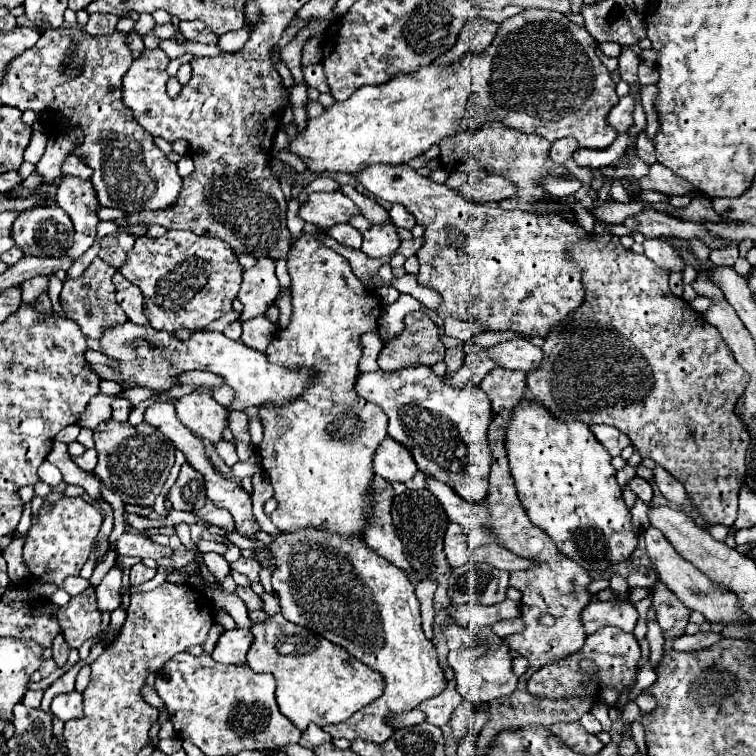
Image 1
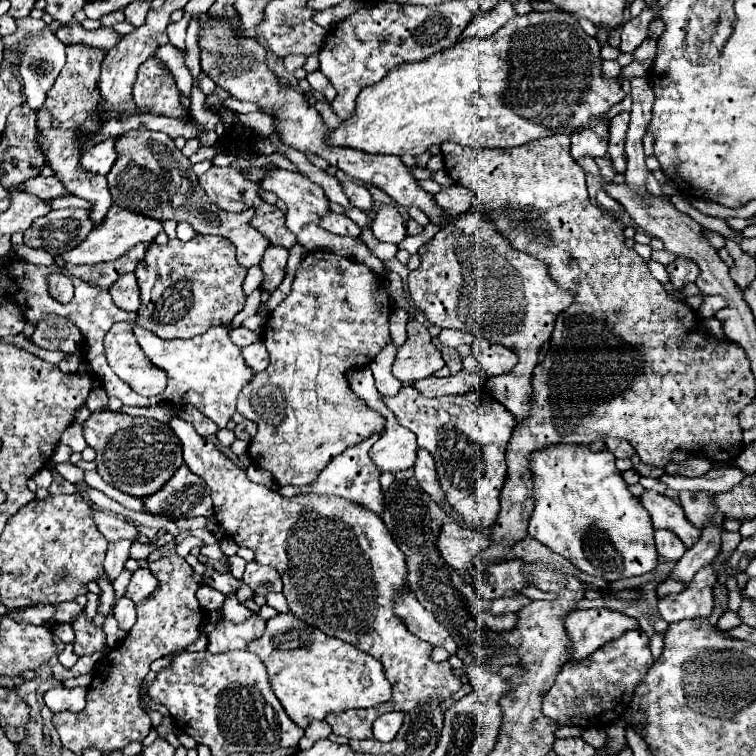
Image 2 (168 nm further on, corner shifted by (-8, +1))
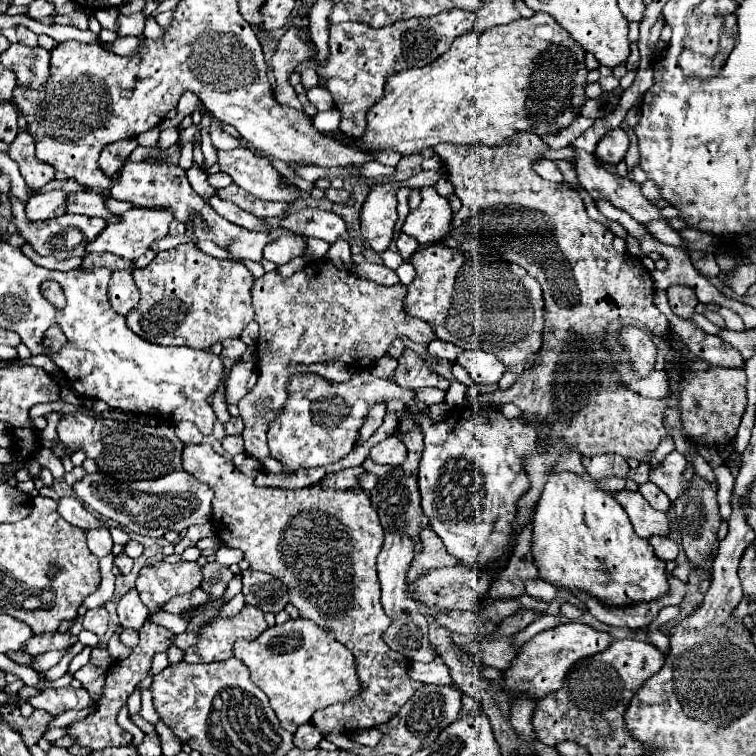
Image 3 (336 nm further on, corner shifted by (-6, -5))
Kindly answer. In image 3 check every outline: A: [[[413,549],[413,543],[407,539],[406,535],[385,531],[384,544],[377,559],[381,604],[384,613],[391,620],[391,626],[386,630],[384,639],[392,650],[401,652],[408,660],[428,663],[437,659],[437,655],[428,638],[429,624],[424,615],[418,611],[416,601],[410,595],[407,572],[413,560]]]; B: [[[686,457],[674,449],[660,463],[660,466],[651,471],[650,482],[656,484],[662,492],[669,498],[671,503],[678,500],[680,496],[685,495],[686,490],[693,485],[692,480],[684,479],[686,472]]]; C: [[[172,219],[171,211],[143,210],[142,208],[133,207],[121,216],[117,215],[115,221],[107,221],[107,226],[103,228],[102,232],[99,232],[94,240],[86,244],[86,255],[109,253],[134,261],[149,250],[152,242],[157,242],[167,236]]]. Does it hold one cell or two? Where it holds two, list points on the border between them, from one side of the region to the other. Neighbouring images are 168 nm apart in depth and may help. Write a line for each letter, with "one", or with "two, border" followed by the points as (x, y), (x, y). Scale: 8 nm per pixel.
A: one
B: one
C: one

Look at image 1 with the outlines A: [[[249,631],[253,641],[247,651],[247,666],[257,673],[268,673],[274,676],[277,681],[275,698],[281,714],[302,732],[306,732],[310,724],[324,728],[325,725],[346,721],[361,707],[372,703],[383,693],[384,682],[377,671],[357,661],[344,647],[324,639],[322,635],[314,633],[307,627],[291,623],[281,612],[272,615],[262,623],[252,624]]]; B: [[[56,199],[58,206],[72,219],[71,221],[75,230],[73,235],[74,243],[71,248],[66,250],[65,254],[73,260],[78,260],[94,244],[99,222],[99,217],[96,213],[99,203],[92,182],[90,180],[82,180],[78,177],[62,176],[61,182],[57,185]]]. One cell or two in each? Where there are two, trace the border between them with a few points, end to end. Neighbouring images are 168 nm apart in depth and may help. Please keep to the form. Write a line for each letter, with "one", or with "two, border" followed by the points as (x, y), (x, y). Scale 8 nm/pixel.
A: one
B: one

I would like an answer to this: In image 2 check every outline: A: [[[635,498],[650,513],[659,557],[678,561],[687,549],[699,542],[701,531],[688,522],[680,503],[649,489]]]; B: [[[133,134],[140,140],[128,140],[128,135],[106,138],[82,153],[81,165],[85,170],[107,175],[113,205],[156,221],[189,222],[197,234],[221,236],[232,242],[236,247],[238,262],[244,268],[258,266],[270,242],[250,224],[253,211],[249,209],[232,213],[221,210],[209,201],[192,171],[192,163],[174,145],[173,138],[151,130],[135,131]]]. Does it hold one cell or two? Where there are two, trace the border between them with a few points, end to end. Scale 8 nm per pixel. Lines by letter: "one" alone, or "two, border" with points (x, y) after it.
A: two, border (655, 529), (669, 529), (686, 549)
B: two, border (119, 137), (115, 141), (116, 158), (107, 174)

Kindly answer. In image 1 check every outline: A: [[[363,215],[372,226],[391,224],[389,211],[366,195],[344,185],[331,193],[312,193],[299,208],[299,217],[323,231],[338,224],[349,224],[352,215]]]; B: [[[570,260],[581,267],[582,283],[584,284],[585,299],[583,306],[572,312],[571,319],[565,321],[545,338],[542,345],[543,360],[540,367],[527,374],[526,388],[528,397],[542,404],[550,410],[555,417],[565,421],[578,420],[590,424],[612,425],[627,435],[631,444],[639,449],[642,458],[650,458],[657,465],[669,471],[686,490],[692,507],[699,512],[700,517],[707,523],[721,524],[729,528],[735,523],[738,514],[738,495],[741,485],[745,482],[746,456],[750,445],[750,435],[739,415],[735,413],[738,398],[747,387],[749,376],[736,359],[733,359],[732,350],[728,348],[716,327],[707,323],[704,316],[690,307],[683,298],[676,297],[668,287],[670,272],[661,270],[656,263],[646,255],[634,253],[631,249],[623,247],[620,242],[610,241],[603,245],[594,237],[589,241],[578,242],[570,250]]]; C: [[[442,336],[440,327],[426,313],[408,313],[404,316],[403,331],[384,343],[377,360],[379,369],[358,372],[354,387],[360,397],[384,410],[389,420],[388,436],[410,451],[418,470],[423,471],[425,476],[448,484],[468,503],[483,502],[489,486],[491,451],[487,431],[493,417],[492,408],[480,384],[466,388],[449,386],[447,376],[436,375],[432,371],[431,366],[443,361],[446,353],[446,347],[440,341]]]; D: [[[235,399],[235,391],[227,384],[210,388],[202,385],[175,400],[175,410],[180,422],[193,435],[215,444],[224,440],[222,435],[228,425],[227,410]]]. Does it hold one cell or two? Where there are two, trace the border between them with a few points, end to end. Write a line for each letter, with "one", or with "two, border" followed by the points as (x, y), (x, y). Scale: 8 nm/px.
A: two, border (341, 188), (352, 201), (361, 213)
B: one
C: two, border (430, 366), (425, 363), (418, 363), (395, 370), (379, 368)
D: two, border (209, 389), (212, 391), (212, 395), (228, 408)

